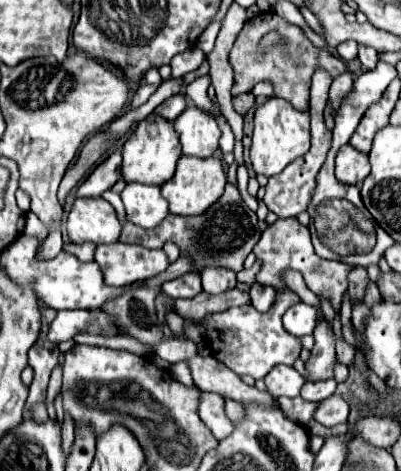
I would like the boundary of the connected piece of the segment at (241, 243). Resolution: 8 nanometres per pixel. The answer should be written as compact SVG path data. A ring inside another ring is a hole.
M227 183L221 199L215 205L211 205L205 213L197 217L183 217L183 215L169 213L161 221L161 225L153 229L141 229L133 225L131 221L125 221L119 241L135 243L147 249L161 249L165 243L171 241L181 249L181 253L185 253L193 261L193 269L191 269L193 273L201 273L201 269L205 267L225 267L239 273L243 269L243 261L247 259L251 249L257 245L259 237L261 237L261 229L257 225L257 215L243 203L239 189ZM233 223L235 223L235 229L233 229Z

